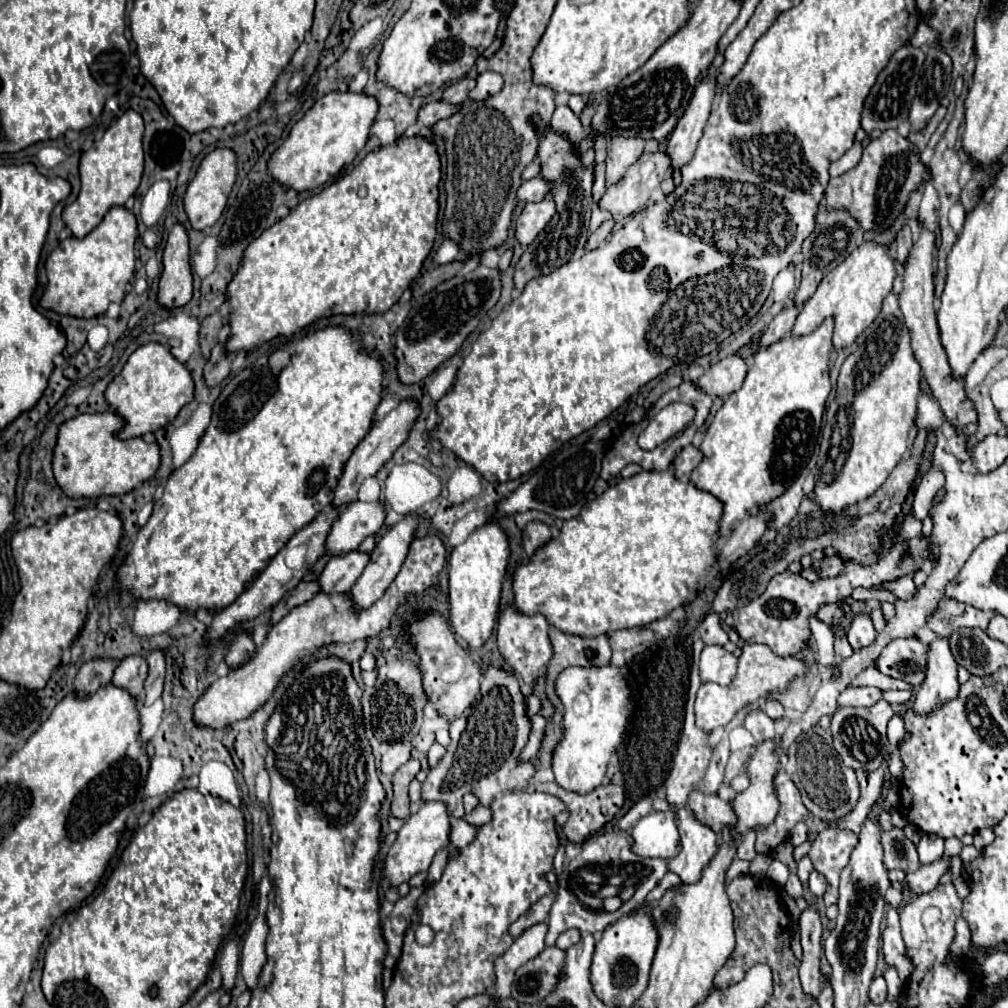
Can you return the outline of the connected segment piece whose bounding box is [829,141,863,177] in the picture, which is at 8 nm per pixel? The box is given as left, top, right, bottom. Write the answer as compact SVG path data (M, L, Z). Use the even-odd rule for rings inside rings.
M855 141L855 145L853 145L853 147L851 147L839 161L831 163L831 167L829 167L829 175L831 175L831 177L839 177L839 175L847 173L851 167L855 167L855 165L859 163L861 153L863 153L863 147L861 147L859 141Z

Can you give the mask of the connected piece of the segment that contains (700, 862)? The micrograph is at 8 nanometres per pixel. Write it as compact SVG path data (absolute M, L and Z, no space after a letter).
M653 799L653 809L673 809L677 813L681 853L669 861L669 871L675 871L683 883L699 883L703 867L707 867L707 863L715 857L717 835L707 825L699 823L685 807L671 807L665 799Z

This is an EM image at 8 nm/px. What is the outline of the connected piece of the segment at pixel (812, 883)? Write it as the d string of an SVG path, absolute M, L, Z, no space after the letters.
M811 871L811 877L809 877L809 887L815 895L823 895L825 893L825 879L821 873L817 871Z

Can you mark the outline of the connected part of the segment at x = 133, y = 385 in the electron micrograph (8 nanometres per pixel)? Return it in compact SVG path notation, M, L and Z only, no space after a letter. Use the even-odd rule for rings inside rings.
M145 343L141 345L125 363L121 375L117 375L105 391L105 397L111 407L125 419L125 427L121 429L121 439L141 437L149 431L157 431L171 423L183 405L187 405L195 395L195 383L191 371L185 363L177 361L169 347L161 343Z

